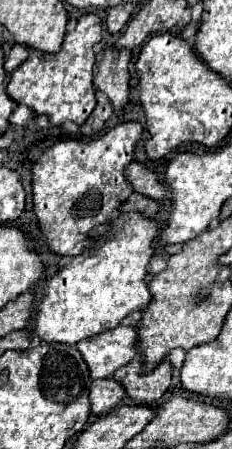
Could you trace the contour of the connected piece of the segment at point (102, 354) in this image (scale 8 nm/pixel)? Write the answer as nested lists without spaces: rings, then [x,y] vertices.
[[[118,325],[110,331],[82,339],[76,347],[82,353],[92,379],[106,379],[112,373],[128,365],[136,357],[136,327]]]

